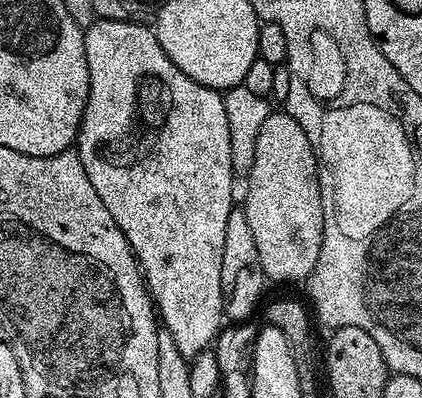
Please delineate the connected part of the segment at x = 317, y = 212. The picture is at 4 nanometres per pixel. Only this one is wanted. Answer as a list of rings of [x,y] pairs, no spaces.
[[[271,110],[268,118],[264,118],[264,122],[260,126],[260,135],[256,138],[256,158],[252,162],[252,170],[250,171],[246,184],[246,204],[244,203],[244,211],[248,218],[248,226],[252,229],[252,235],[256,242],[256,250],[260,254],[260,266],[264,266],[264,274],[267,281],[274,280],[302,280],[305,281],[316,266],[316,262],[320,258],[320,246],[324,242],[324,206],[322,205],[322,187],[318,181],[318,154],[314,146],[311,133],[306,133],[305,123],[302,120],[292,118],[292,114],[285,110]]]

